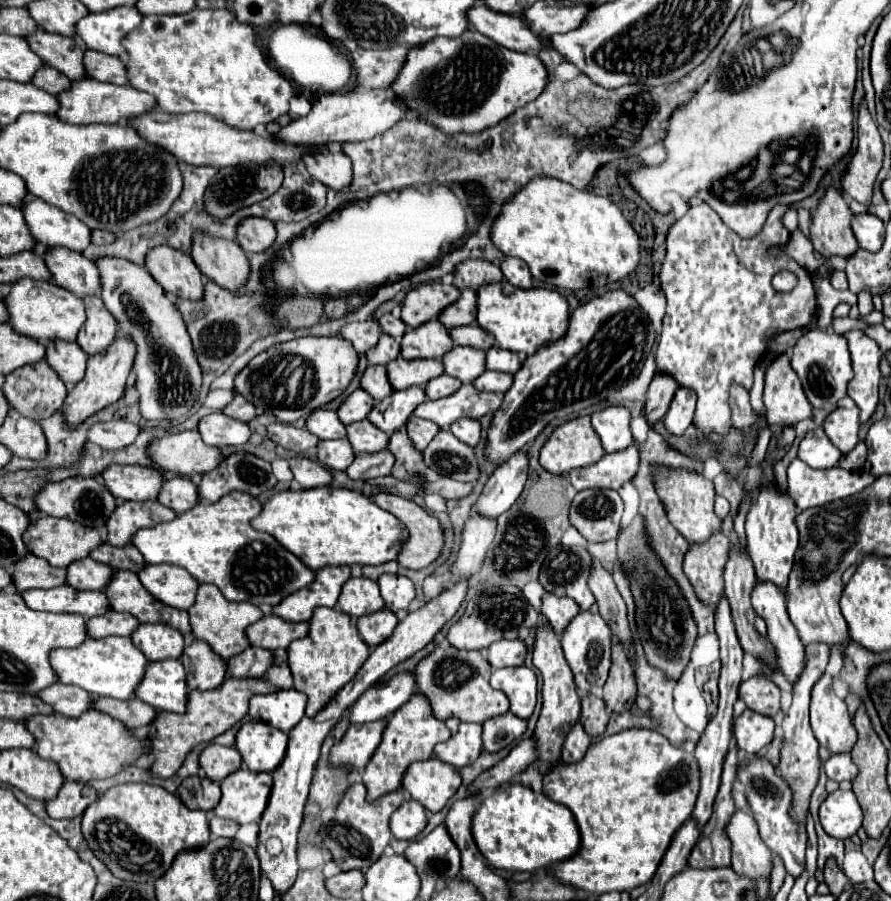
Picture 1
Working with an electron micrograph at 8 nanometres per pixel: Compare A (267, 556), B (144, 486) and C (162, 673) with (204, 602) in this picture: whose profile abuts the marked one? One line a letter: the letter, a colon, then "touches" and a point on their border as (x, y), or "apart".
A: touches (229, 599)
B: apart
C: apart

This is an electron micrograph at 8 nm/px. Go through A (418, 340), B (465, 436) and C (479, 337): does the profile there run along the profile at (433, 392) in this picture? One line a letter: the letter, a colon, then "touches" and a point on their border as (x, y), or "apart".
A: apart
B: apart
C: apart

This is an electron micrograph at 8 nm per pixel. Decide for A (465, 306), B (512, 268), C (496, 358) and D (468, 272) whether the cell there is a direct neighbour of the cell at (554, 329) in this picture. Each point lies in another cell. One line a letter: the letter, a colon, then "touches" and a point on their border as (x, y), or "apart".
A: touches (476, 306)
B: touches (516, 286)
C: touches (506, 349)
D: touches (489, 283)

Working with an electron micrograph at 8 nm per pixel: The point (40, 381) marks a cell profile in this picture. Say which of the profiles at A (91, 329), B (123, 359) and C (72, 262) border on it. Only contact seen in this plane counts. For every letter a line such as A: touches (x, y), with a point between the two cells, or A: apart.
A: apart
B: touches (64, 399)
C: apart

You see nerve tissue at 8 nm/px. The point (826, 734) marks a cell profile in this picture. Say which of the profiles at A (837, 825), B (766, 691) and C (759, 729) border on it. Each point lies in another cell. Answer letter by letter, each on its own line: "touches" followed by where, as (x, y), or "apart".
A: apart
B: apart
C: apart

